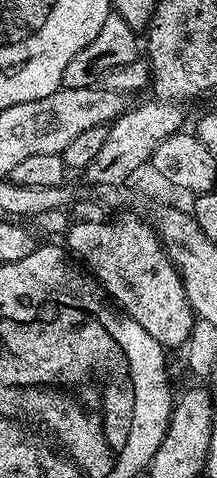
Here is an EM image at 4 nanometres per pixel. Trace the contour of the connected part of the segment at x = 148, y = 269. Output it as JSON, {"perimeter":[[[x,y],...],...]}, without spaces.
{"perimeter":[[[118,217],[115,221],[75,220],[64,234],[64,245],[75,258],[79,257],[77,260],[89,270],[105,296],[125,316],[140,323],[152,339],[173,351],[177,345],[185,346],[190,337],[196,320],[194,308],[188,303],[182,277],[170,262],[157,232],[147,222],[146,225],[134,217]]]}

